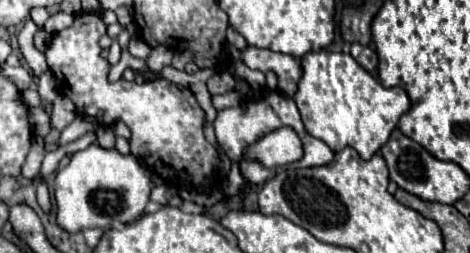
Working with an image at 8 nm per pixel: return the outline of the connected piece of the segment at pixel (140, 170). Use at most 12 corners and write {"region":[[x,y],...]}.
{"region":[[97,144],[55,176],[67,232],[131,222],[151,172]]}

